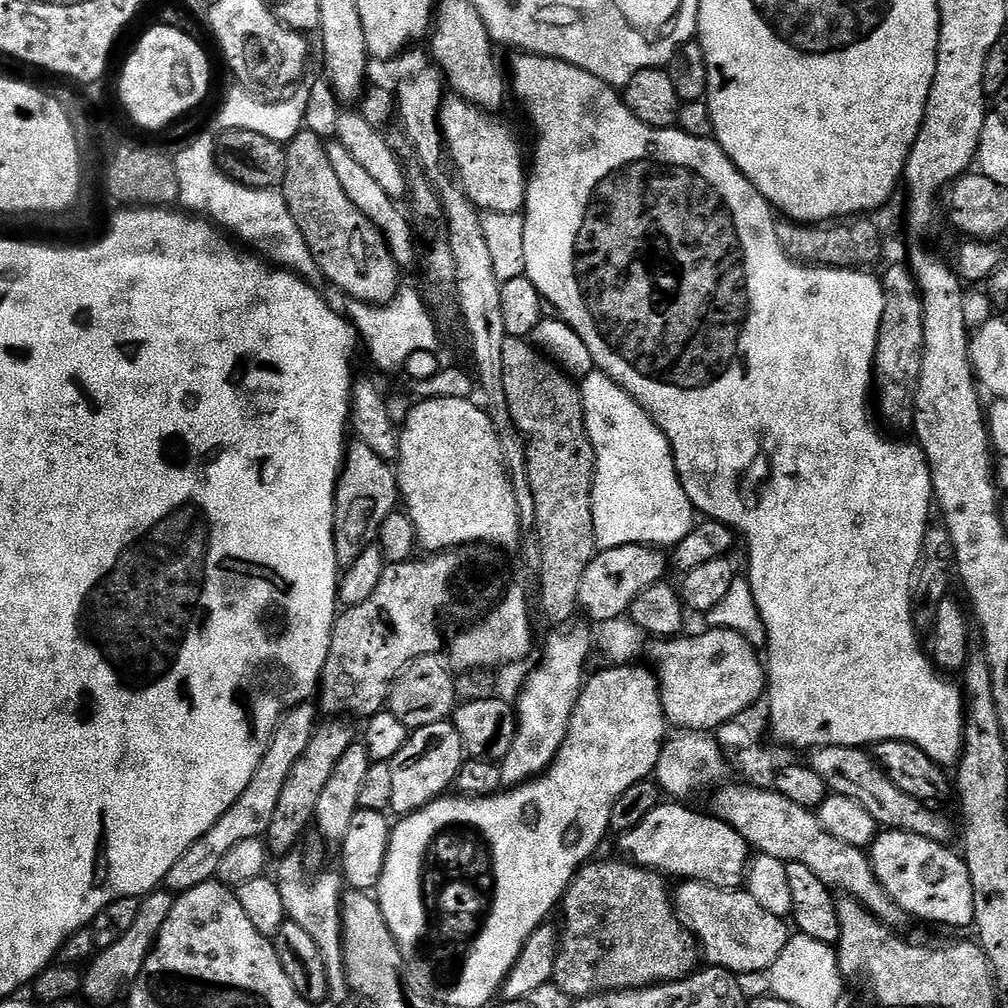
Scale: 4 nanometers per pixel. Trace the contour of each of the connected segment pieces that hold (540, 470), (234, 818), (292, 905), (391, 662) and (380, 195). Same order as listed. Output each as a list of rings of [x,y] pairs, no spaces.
[[[510,336],[502,346],[502,386],[506,386],[506,402],[510,402],[510,418],[524,439],[526,446],[526,470],[530,478],[530,490],[534,490],[536,511],[536,537],[540,543],[540,588],[544,597],[540,604],[552,620],[568,622],[580,603],[582,574],[597,554],[592,513],[592,480],[596,477],[596,455],[584,425],[584,403],[577,381],[560,371],[531,339]]]
[[[305,702],[289,708],[281,716],[266,754],[258,770],[254,770],[250,786],[246,786],[246,790],[242,790],[242,798],[238,798],[238,802],[234,802],[234,806],[230,806],[230,810],[226,810],[226,814],[222,814],[222,818],[218,818],[218,822],[214,822],[214,826],[210,826],[210,830],[190,846],[190,850],[186,850],[186,854],[182,854],[174,866],[170,866],[170,874],[166,874],[163,882],[167,891],[179,894],[194,890],[194,886],[202,886],[216,876],[218,866],[222,866],[222,854],[226,854],[226,850],[238,846],[238,842],[246,842],[246,838],[259,840],[267,833],[270,821],[274,818],[274,809],[278,806],[278,797],[282,794],[282,786],[286,786],[286,778],[290,778],[294,762],[302,758],[306,746],[310,746],[310,738],[316,732],[316,712],[318,708],[315,703]]]
[[[296,848],[287,855],[279,859],[278,874],[276,881],[282,895],[282,904],[286,906],[286,917],[294,921],[298,926],[302,926],[302,930],[306,930],[310,934],[310,938],[314,938],[314,942],[318,942],[318,950],[322,954],[322,962],[326,966],[326,978],[328,979],[328,1000],[331,1003],[340,1004],[347,996],[350,996],[348,986],[348,971],[344,965],[344,931],[342,930],[342,902],[344,901],[344,883],[343,877],[337,872],[320,872],[316,876],[313,873],[314,860],[318,852],[314,848],[307,850],[307,856]]]
[[[461,544],[459,548],[445,548],[442,552],[425,555],[425,560],[413,558],[404,564],[384,567],[374,594],[370,594],[366,602],[358,602],[358,606],[344,608],[336,617],[326,666],[320,675],[319,707],[323,711],[325,708],[328,714],[344,713],[352,718],[367,718],[381,711],[387,705],[388,691],[401,670],[414,662],[414,658],[440,652],[445,647],[446,636],[444,640],[440,633],[440,619],[444,612],[450,611],[456,604],[457,618],[468,622],[487,613],[504,595],[504,560],[500,556],[503,556],[501,549],[491,544]]]
[[[329,139],[326,147],[334,172],[338,174],[338,180],[342,182],[342,188],[346,190],[350,202],[354,202],[354,206],[358,206],[358,210],[362,210],[362,214],[366,214],[366,218],[370,218],[374,226],[380,229],[397,265],[407,270],[416,260],[416,236],[412,233],[412,224],[408,221],[407,214],[396,205],[399,203],[384,189],[380,180],[374,178],[374,174],[370,174],[370,170],[366,170],[362,162],[357,162],[354,154],[350,154],[350,150],[346,150],[346,146],[342,146],[339,140]]]

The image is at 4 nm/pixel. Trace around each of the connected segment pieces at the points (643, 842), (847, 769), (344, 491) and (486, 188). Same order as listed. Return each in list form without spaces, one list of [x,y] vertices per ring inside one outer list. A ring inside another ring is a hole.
[[[662,802],[657,808],[650,810],[650,814],[646,814],[646,818],[642,818],[636,828],[631,828],[619,837],[620,848],[625,852],[621,853],[641,868],[652,868],[655,872],[667,874],[669,877],[680,876],[681,881],[702,880],[719,888],[739,889],[745,883],[750,863],[750,849],[742,834],[738,834],[736,828],[719,820],[715,814],[708,813],[707,816],[706,813],[695,812],[684,804],[687,803]]]
[[[822,746],[811,749],[809,756],[812,757],[807,757],[806,763],[814,770],[814,774],[822,777],[822,782],[828,784],[829,793],[854,798],[858,806],[862,806],[874,817],[877,825],[888,830],[897,828],[903,832],[913,832],[939,844],[951,845],[951,822],[942,813],[935,812],[925,801],[916,800],[910,794],[902,794],[902,790],[894,786],[894,782],[880,769],[875,759],[864,752],[867,751],[863,747]]]
[[[361,442],[347,445],[346,455],[340,473],[340,480],[336,483],[336,533],[334,534],[334,554],[336,563],[341,569],[354,566],[354,558],[362,555],[362,550],[373,547],[379,541],[382,522],[391,512],[398,508],[398,476],[393,465],[383,460],[370,450],[370,446]]]
[[[455,94],[445,95],[440,106],[440,133],[444,135],[444,146],[450,157],[450,164],[456,167],[455,175],[464,189],[464,193],[472,199],[472,203],[485,212],[520,212],[528,199],[528,177],[526,175],[526,156],[520,153],[520,144],[516,136],[503,124],[496,120],[493,113]]]

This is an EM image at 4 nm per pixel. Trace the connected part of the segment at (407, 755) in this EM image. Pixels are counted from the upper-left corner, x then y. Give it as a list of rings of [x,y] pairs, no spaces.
[[[448,720],[415,729],[409,735],[406,746],[402,746],[402,750],[398,750],[390,762],[394,789],[390,797],[391,811],[403,818],[441,799],[455,785],[456,775],[465,759],[462,738],[458,738],[458,730]]]

